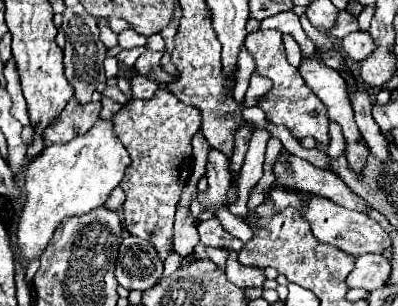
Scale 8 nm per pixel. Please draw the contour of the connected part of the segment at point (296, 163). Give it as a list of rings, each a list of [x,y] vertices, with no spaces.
[[[290,153],[278,157],[278,161],[274,163],[274,175],[276,183],[282,183],[284,187],[296,187],[298,191],[332,199],[334,203],[340,203],[340,207],[348,207],[360,213],[366,213],[366,209],[370,207],[368,201],[350,191],[332,171],[314,167],[312,163]]]

